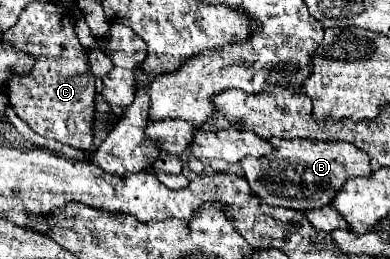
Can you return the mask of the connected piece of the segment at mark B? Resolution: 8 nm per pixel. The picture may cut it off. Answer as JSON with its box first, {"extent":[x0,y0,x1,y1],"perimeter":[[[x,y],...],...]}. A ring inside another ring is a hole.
{"extent":[241,139,371,209],"perimeter":[[[269,139],[273,153],[269,157],[245,157],[241,161],[243,175],[251,193],[267,205],[281,205],[289,209],[315,209],[331,203],[335,189],[347,177],[365,177],[371,173],[369,157],[351,143],[323,143],[303,139]]]}

